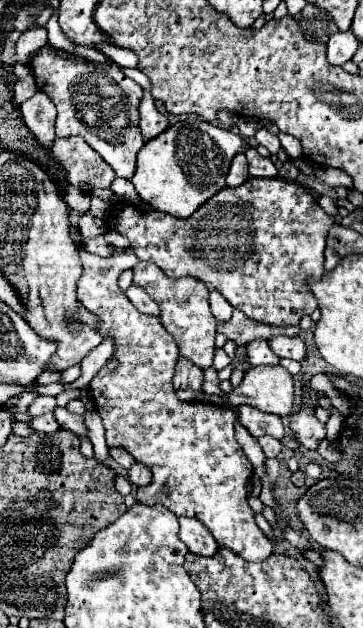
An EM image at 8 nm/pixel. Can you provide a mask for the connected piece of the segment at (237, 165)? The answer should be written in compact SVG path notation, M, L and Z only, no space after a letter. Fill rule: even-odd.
M236 154L234 160L232 160L232 166L230 166L230 172L226 176L226 186L240 186L242 182L246 182L250 178L248 174L248 166L246 166L246 158L244 154Z

